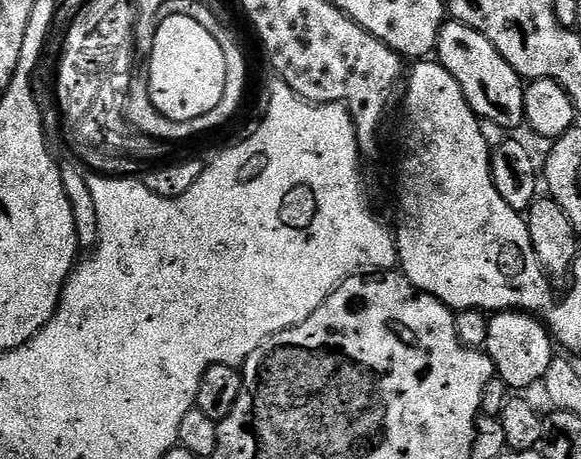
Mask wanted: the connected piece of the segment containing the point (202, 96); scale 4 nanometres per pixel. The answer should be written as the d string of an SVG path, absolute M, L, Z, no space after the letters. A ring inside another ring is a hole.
M173 16L160 19L149 63L151 65L145 69L145 75L149 82L153 106L157 106L157 110L173 122L189 122L193 118L209 114L209 110L213 110L213 106L217 106L225 94L227 72L225 50L209 30L205 30L204 26L191 17Z

